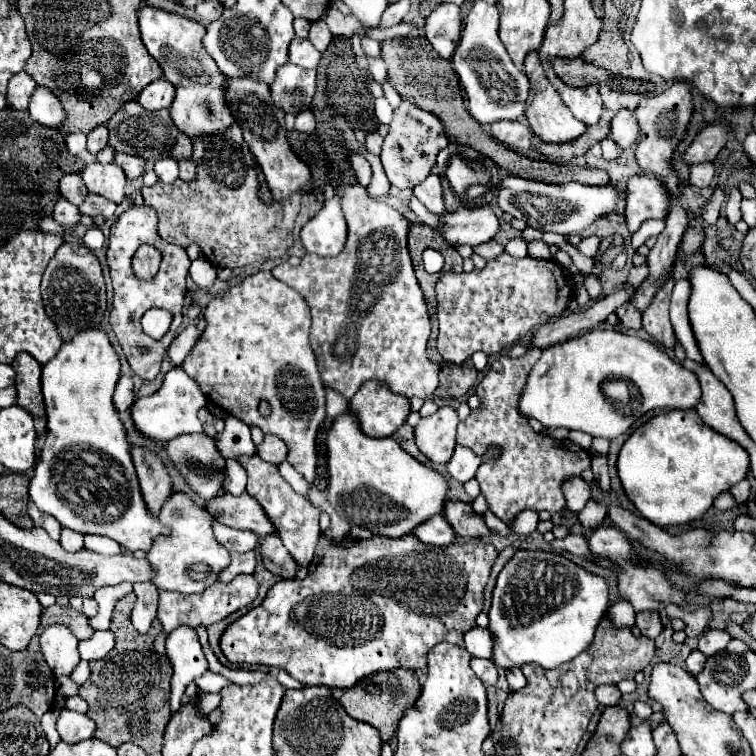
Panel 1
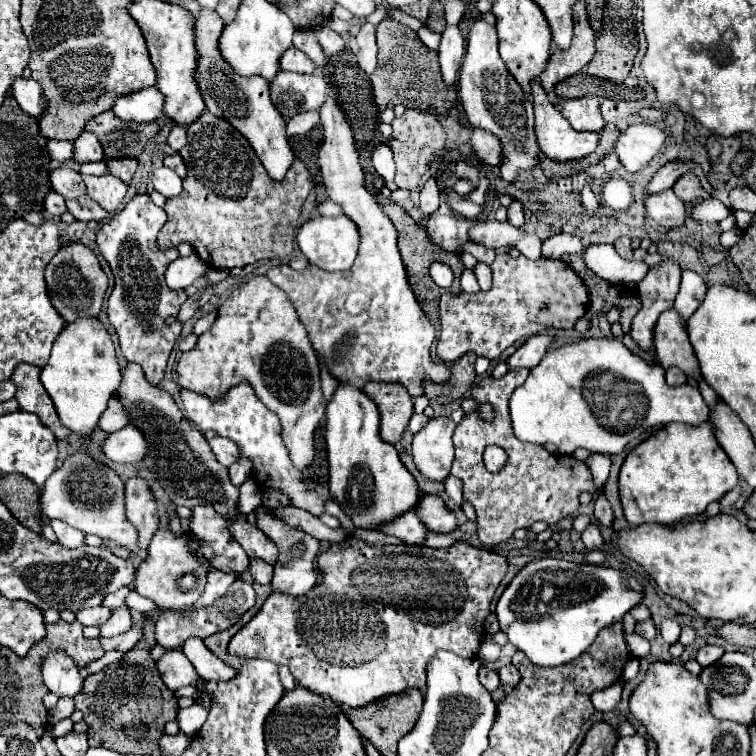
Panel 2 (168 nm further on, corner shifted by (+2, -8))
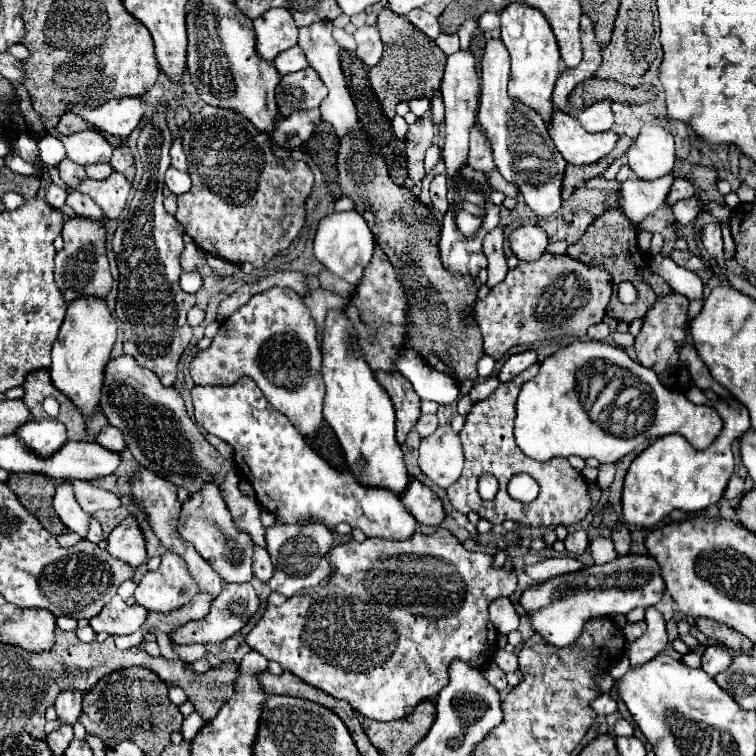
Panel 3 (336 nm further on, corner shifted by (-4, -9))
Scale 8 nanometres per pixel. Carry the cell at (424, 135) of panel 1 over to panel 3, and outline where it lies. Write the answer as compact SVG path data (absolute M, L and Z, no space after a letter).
M420 118L410 124L406 134L406 170L408 178L416 184L424 178L424 154L434 142L436 124L430 118Z

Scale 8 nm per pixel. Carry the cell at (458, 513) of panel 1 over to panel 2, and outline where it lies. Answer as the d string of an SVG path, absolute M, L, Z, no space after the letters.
M422 495L414 511L420 517L420 521L428 527L428 531L452 533L458 527L454 513L444 505L444 501L438 495Z

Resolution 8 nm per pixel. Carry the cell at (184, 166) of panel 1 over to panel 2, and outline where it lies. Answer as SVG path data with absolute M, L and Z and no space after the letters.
M178 153L164 157L164 165L166 165L166 167L172 167L172 169L184 179L184 175L186 175L186 167L184 167L184 161L182 161L182 157L180 157Z

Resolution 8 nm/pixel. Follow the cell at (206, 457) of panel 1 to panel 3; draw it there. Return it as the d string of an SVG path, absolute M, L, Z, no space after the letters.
M120 356L110 360L110 364L106 366L100 406L108 422L124 432L126 448L144 468L150 468L156 476L164 476L174 486L186 490L190 496L202 492L208 482L216 482L222 498L226 500L226 506L230 508L236 528L240 532L246 532L256 546L266 548L264 526L260 522L262 510L258 500L242 494L242 490L238 488L240 472L236 464L232 460L224 460L218 450L208 444L204 434L188 416L184 400L176 388L162 386L154 372L138 366L138 362L130 356Z

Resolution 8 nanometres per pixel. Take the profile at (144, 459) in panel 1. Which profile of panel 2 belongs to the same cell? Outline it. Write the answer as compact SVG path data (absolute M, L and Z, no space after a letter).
M132 477L126 483L126 519L138 531L138 547L148 549L148 543L158 529L158 511L156 499L142 477Z

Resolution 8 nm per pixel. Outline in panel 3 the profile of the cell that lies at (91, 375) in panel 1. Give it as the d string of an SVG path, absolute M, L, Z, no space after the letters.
M94 296L78 298L72 304L68 304L64 324L52 348L50 378L52 384L74 402L74 406L84 414L86 420L102 410L100 398L102 398L104 370L106 364L112 360L110 352L114 348L114 342L116 342L116 322L102 298Z

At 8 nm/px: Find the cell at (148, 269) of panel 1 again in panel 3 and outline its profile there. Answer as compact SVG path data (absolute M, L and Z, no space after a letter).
M204 106L196 116L192 116L190 126L182 136L182 146L188 156L192 188L178 196L176 220L202 252L232 264L250 262L256 268L262 268L292 244L304 226L304 202L314 186L314 176L306 162L276 158L270 150L268 136L258 132L244 116L234 110L212 106Z

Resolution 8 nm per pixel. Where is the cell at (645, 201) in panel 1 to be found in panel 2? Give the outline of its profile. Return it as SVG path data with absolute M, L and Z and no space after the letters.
M664 191L660 195L652 195L644 199L648 215L662 227L682 227L686 221L684 201L674 195L674 191Z

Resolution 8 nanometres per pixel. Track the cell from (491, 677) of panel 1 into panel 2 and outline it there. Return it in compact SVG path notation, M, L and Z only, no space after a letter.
M482 665L482 667L480 667L480 683L482 683L490 693L492 693L492 691L496 691L496 687L500 685L498 673L496 673L494 669L490 669L490 667Z

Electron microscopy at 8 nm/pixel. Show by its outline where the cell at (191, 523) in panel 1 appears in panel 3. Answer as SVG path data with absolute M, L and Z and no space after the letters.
M164 552L160 568L146 572L134 592L134 598L148 610L170 612L184 606L196 594L198 584L190 580L190 572L186 572L186 564L182 564L180 556Z

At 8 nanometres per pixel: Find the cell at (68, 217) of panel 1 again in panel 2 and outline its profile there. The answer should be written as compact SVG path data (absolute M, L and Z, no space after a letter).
M50 191L44 199L44 207L46 211L52 215L52 217L60 217L62 213L66 213L66 203L64 203L64 197L58 195L56 191Z

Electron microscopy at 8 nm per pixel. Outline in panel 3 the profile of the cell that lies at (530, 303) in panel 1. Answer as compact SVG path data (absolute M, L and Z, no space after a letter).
M544 252L534 262L520 260L484 300L476 300L470 312L462 312L460 316L478 324L484 338L484 352L500 360L510 348L520 344L560 336L584 338L590 326L602 322L610 296L612 280L606 270L580 264L566 254L552 256Z

